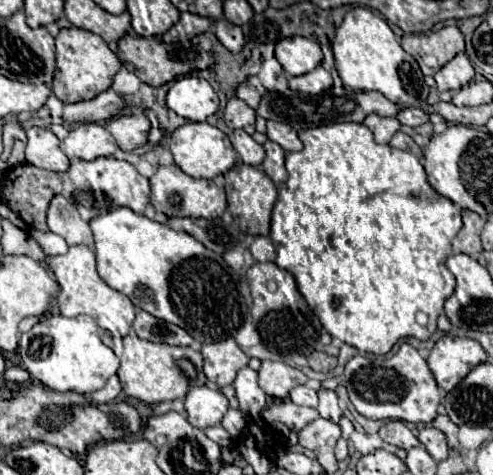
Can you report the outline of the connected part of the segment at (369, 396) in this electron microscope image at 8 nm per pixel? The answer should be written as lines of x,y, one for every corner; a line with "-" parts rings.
402,343
392,357
356,355
344,369
346,389
356,411
368,419
400,419
410,423
432,423
440,405
440,389
422,359
408,343

